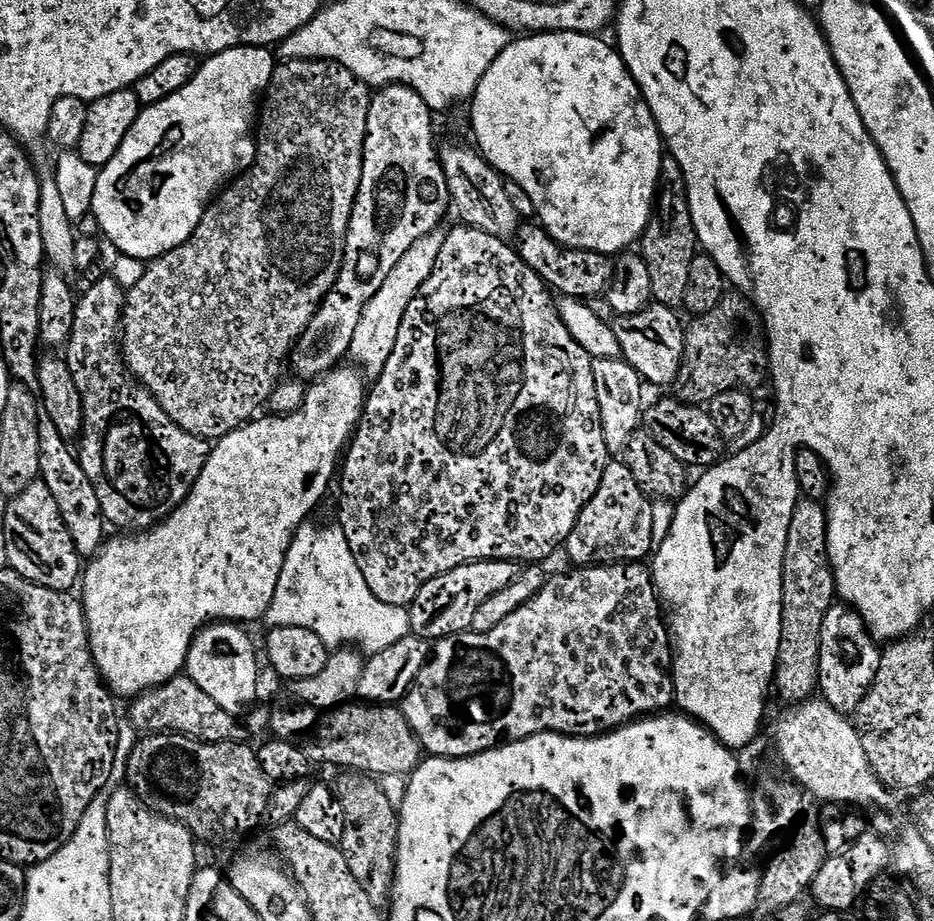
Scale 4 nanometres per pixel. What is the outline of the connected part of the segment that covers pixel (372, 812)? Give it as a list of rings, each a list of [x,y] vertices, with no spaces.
[[[344,774],[337,784],[334,784],[336,797],[342,802],[344,810],[344,833],[339,842],[339,849],[344,853],[346,862],[350,866],[350,874],[362,882],[365,893],[376,900],[389,895],[392,878],[396,875],[396,847],[398,846],[398,826],[400,817],[394,807],[394,800],[379,788],[377,781],[367,774]]]

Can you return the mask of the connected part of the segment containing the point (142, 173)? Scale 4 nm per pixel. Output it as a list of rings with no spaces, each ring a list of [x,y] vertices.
[[[268,46],[263,48],[231,48],[225,52],[215,53],[207,57],[207,59],[199,65],[192,80],[186,81],[181,89],[177,90],[177,92],[165,95],[164,99],[143,109],[143,123],[146,122],[156,125],[154,125],[153,128],[146,129],[145,132],[137,131],[135,135],[124,141],[123,151],[126,153],[126,156],[128,152],[128,164],[124,164],[120,168],[120,163],[122,162],[121,157],[115,156],[114,158],[110,158],[110,162],[99,169],[97,189],[94,190],[91,215],[93,217],[96,216],[97,222],[100,223],[101,230],[104,231],[105,238],[117,248],[115,251],[119,253],[119,255],[149,262],[157,259],[160,255],[166,254],[168,251],[174,250],[178,246],[182,246],[187,239],[190,239],[194,234],[194,230],[202,222],[204,209],[213,203],[214,197],[223,189],[220,187],[222,187],[224,183],[227,185],[229,182],[235,181],[237,177],[247,172],[248,169],[256,163],[257,143],[254,135],[254,117],[258,112],[258,101],[261,99],[262,93],[267,89],[268,83],[271,82],[273,74],[276,73],[277,63],[278,60],[274,55],[273,49]]]

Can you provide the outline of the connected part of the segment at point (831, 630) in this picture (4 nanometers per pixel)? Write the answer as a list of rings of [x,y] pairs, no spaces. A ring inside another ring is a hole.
[[[834,606],[822,622],[820,647],[820,683],[818,692],[828,704],[845,714],[855,713],[866,694],[874,686],[880,669],[881,649],[855,610],[848,606]]]

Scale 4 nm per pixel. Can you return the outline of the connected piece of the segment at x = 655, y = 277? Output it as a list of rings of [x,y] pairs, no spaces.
[[[661,191],[659,193],[654,205],[652,221],[648,223],[648,228],[644,231],[644,235],[638,244],[639,255],[644,257],[646,266],[650,270],[653,301],[673,310],[679,309],[683,305],[686,298],[686,286],[690,282],[690,262],[698,254],[696,231],[694,230],[694,222],[690,218],[687,199],[679,191],[677,192]]]

